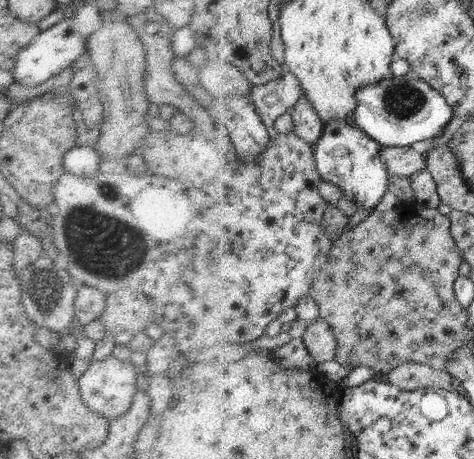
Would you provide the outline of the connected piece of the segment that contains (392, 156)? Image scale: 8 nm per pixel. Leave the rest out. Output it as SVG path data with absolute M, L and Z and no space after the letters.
M384 147L383 159L391 176L410 178L413 174L429 168L428 158L412 147Z

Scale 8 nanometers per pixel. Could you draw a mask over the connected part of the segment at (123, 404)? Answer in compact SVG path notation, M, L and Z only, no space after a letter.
M112 355L102 362L90 361L90 366L77 381L81 398L86 406L109 421L120 418L128 412L134 395L137 393L138 372L130 360L121 361Z

